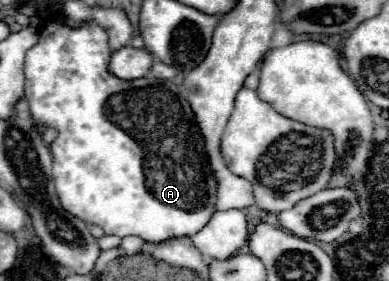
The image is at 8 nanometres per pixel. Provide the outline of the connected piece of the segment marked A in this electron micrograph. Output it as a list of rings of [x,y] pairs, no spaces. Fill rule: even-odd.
[[[58,17],[42,27],[40,41],[26,53],[26,99],[34,123],[58,129],[58,137],[50,149],[60,205],[74,217],[102,227],[106,235],[138,235],[152,243],[182,235],[190,237],[198,233],[216,211],[216,181],[208,167],[204,139],[192,109],[172,81],[150,77],[124,81],[114,77],[108,71],[110,55],[112,49],[108,47],[108,35],[102,27],[86,23],[78,29],[70,29]]]

